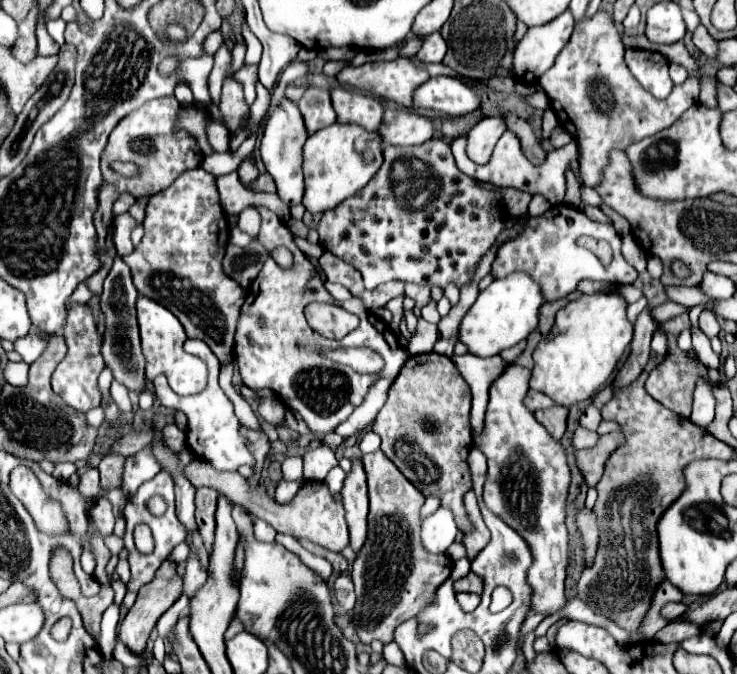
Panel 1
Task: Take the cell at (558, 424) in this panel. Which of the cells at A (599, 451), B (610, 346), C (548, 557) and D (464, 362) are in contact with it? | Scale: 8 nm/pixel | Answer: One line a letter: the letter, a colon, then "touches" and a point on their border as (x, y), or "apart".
A: apart
B: touches (561, 405)
C: touches (544, 427)
D: apart

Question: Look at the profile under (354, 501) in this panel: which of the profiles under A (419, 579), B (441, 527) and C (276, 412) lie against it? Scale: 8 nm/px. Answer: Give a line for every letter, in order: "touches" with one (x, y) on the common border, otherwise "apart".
A: touches (368, 505)
B: apart
C: apart

